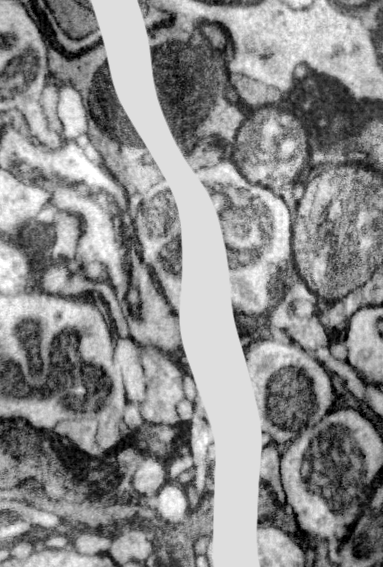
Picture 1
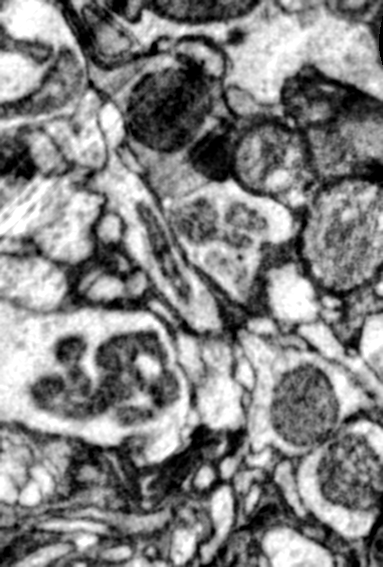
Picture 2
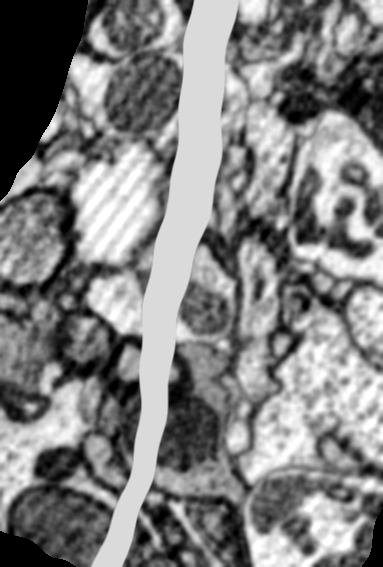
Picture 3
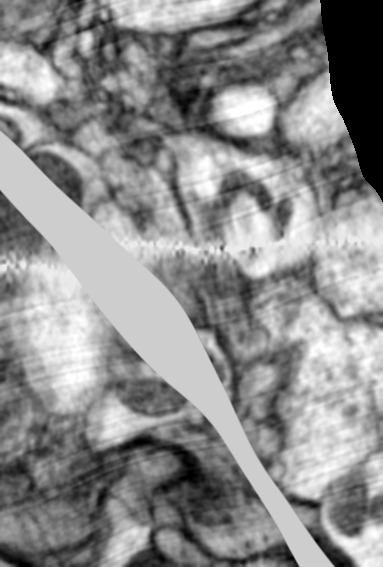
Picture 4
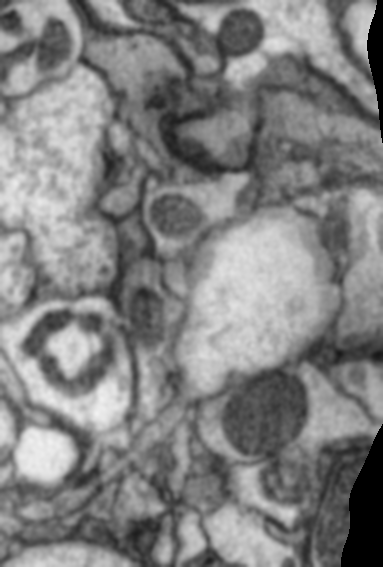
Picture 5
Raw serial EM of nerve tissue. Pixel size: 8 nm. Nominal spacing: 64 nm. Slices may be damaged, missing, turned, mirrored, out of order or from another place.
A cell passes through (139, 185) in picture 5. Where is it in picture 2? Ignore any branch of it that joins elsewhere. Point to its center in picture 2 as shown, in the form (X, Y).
(111, 228)

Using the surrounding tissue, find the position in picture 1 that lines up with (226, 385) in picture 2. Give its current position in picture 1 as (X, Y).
(160, 388)

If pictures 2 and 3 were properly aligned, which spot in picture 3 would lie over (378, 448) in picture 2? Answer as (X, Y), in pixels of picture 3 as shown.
(95, 31)

